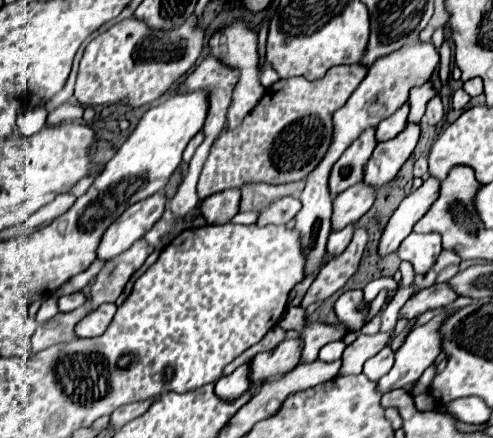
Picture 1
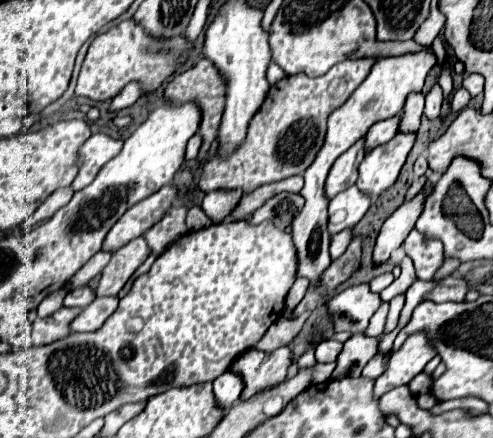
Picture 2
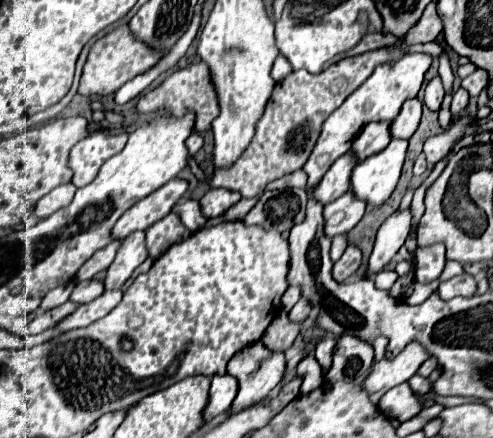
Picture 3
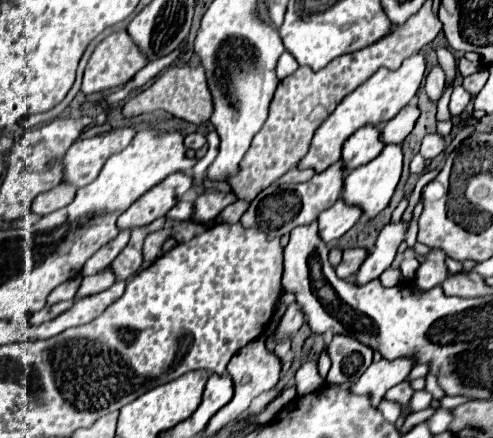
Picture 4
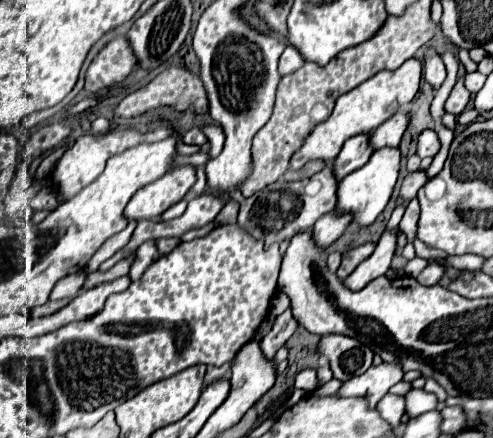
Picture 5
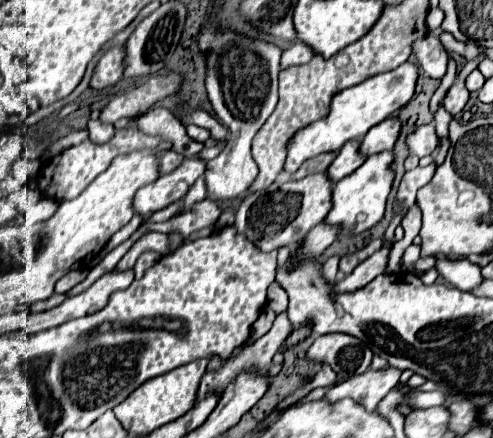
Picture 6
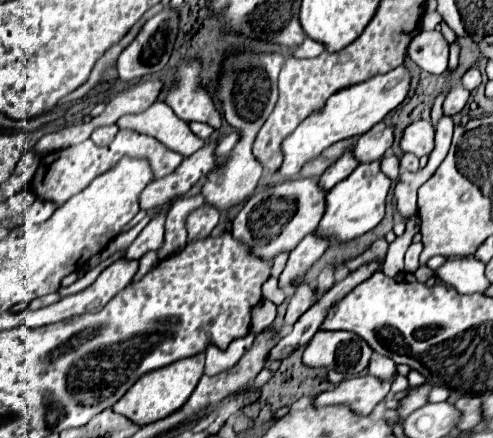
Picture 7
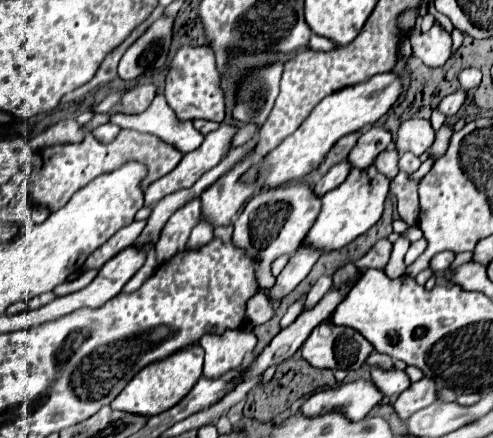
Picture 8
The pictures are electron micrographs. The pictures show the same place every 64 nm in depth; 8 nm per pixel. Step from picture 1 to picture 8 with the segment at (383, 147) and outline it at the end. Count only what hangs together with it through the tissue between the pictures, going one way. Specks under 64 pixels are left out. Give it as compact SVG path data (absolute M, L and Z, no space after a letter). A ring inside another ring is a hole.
M374 166L364 168L364 170L352 168L348 178L338 188L322 196L322 210L316 222L312 224L310 232L302 240L302 244L316 248L320 252L338 250L350 244L354 238L364 234L370 226L374 226L380 220L382 210L384 210L384 200L388 196L388 184L390 180L382 176Z

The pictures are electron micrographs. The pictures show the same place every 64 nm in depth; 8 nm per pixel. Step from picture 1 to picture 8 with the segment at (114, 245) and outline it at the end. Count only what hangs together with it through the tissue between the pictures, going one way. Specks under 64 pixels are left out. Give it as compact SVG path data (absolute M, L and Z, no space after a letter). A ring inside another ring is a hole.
M220 124L218 130L204 136L204 142L196 150L184 154L180 164L170 174L162 176L160 180L152 182L146 188L144 192L146 206L154 206L160 198L180 188L190 188L204 172L214 168L230 152L232 138L236 136L236 132L238 132L236 126Z

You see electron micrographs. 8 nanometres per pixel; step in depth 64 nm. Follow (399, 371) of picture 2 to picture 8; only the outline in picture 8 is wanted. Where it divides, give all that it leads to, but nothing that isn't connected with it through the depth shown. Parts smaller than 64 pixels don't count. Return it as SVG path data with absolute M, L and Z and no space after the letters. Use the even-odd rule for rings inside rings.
M354 380L336 388L312 394L298 410L304 416L320 416L326 412L340 412L348 420L358 422L382 400L382 392L370 380Z

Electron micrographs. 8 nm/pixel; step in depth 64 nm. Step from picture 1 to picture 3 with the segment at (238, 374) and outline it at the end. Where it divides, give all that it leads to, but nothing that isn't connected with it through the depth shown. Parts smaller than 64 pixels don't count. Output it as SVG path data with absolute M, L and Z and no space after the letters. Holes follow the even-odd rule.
M224 374L224 376L212 376L212 384L210 384L210 396L208 396L208 404L202 410L202 418L204 422L210 422L212 418L220 416L222 412L226 412L232 404L236 396L236 378Z

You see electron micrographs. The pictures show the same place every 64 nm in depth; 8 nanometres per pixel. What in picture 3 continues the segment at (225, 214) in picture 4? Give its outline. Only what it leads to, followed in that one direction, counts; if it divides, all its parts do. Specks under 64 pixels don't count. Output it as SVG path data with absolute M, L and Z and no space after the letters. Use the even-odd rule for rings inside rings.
M242 198L238 204L234 204L232 208L228 208L228 220L242 220L250 210L252 210L252 206L256 204L256 200L258 198Z

